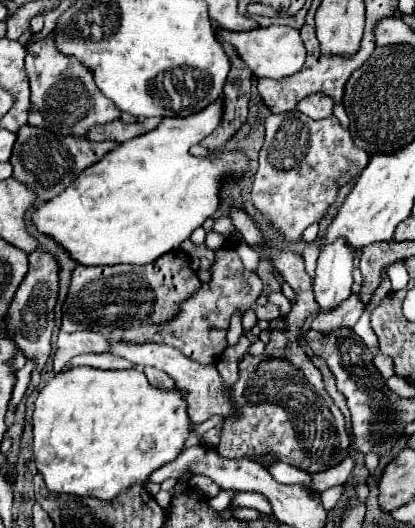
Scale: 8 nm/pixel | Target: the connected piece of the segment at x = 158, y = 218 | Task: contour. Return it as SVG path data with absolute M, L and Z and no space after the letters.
M217 100L213 106L205 108L205 112L197 112L197 116L187 116L187 118L175 118L175 120L163 120L153 132L147 132L143 136L137 136L137 138L131 138L127 142L121 142L117 148L113 148L109 154L105 154L97 164L85 168L85 172L81 172L81 176L77 176L77 180L73 180L73 184L69 184L59 196L55 196L53 200L49 202L43 202L41 206L37 206L31 222L33 226L39 230L39 234L43 236L49 236L53 238L59 246L65 248L65 252L77 262L77 264L83 264L83 266L111 266L111 264L149 264L153 260L157 260L159 256L163 256L165 252L169 250L177 250L181 246L183 240L187 240L191 236L191 232L195 228L199 228L205 218L213 216L213 212L217 210L219 206L219 190L223 186L223 180L225 180L225 174L235 174L235 178L241 178L239 174L245 170L245 166L249 164L247 162L247 156L245 152L219 152L219 154L211 154L209 158L197 158L197 156L191 156L189 154L189 148L193 144L199 144L205 136L209 136L209 132L213 132L219 122L221 122L221 116L223 116L223 104L221 100Z

